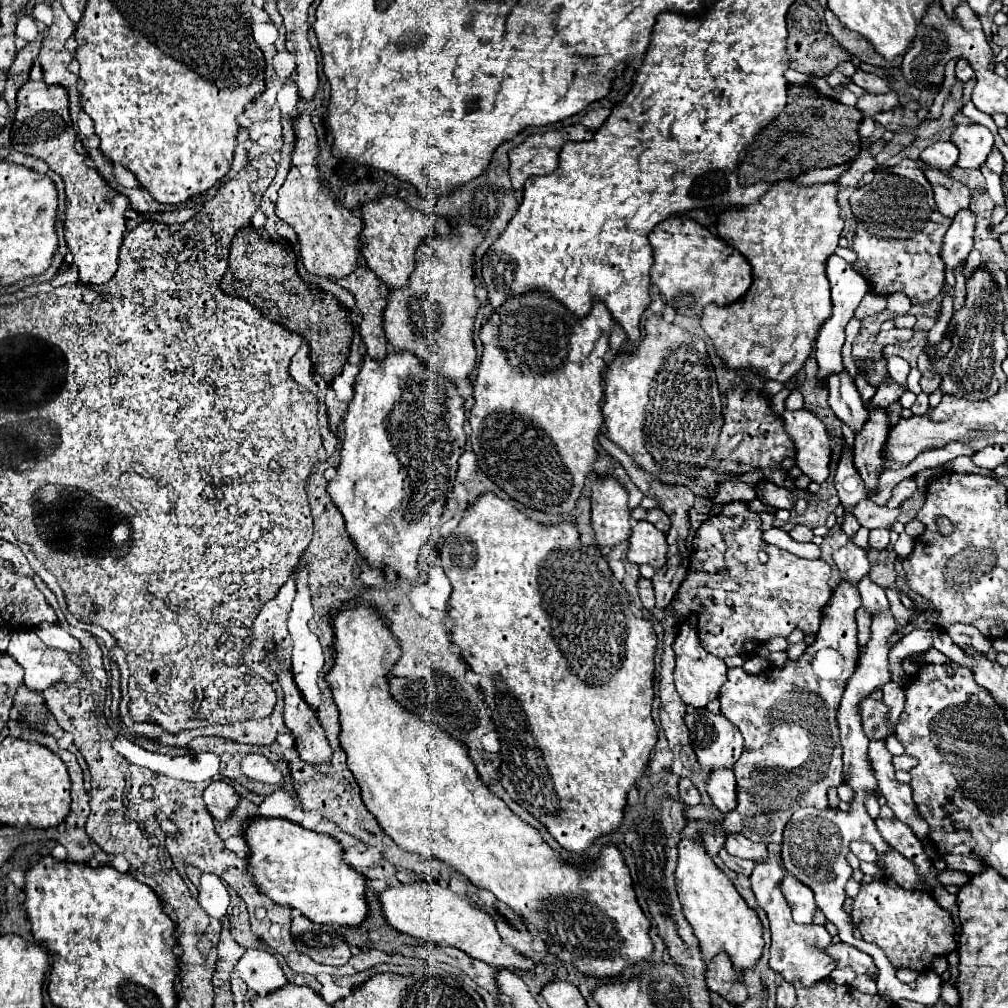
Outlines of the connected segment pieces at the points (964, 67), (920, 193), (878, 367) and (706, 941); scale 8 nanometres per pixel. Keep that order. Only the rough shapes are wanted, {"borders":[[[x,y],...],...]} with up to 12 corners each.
{"borders":[[[965,59],[957,61],[957,79],[967,83],[975,75]],[[913,159],[849,205],[855,271],[915,305],[943,291],[941,215]],[[887,361],[869,363],[865,373],[869,383],[877,385],[887,377]],[[681,839],[675,879],[703,961],[753,969],[757,913],[701,843]]]}

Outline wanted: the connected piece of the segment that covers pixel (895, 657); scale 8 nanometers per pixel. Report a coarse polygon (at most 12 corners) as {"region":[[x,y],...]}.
{"region":[[913,629],[891,649],[893,679],[903,685],[899,661],[933,647],[931,629]]}

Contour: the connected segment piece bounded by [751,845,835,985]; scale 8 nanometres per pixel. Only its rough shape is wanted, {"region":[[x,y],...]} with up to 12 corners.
{"region":[[781,845],[751,873],[771,925],[769,965],[817,983],[835,969],[825,927],[797,925],[781,893]]}

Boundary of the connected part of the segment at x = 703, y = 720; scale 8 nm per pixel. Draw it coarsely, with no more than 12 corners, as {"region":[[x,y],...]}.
{"region":[[691,709],[685,725],[705,771],[733,767],[743,735],[721,713]]}

